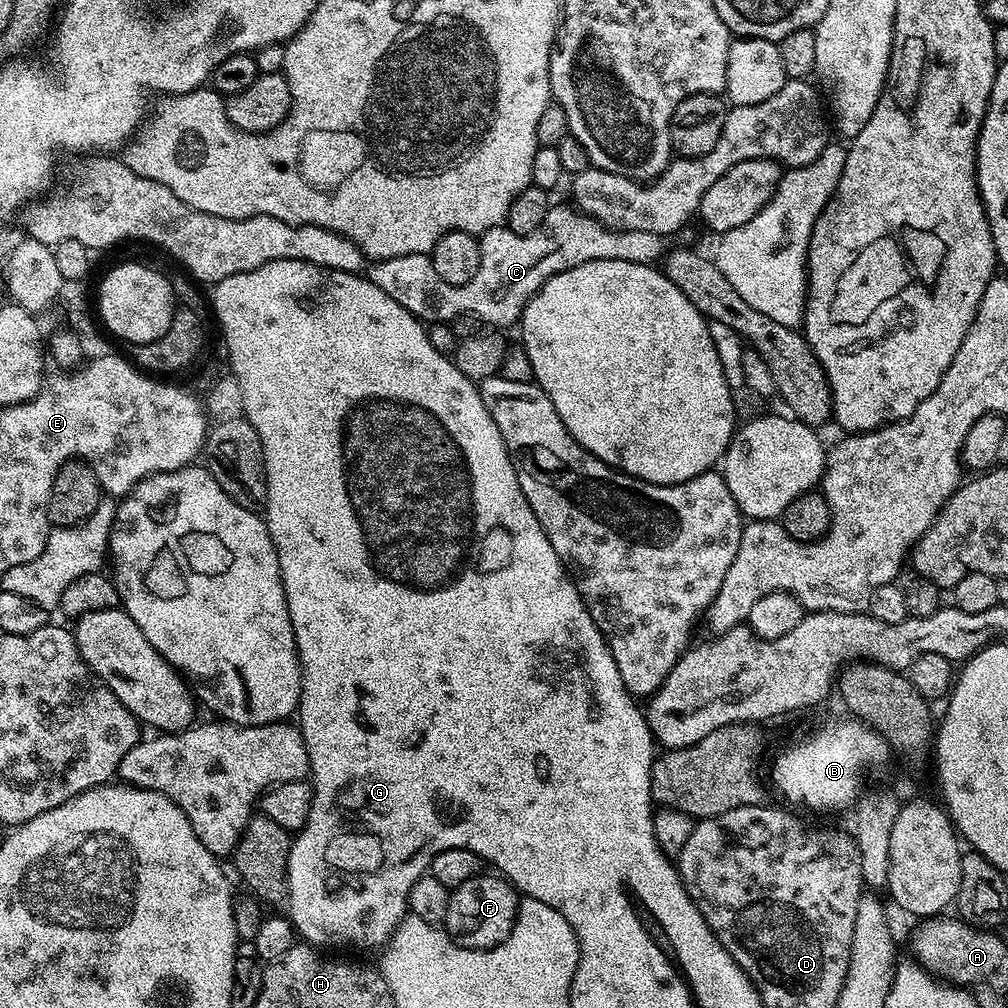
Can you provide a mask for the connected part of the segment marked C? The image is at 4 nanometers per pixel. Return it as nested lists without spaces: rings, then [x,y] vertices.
[[[560,204],[549,207],[546,218],[534,234],[519,236],[507,228],[491,228],[490,231],[483,233],[479,237],[480,241],[480,261],[478,262],[478,274],[470,278],[462,286],[454,286],[446,282],[434,270],[431,255],[428,254],[408,254],[390,260],[378,260],[371,265],[372,269],[366,272],[368,279],[373,280],[378,286],[378,290],[386,290],[398,306],[406,306],[410,314],[414,314],[422,322],[429,325],[441,322],[451,322],[459,316],[477,316],[485,325],[491,326],[496,330],[505,330],[519,321],[521,314],[524,313],[526,302],[540,289],[554,274],[562,274],[566,270],[574,270],[574,266],[582,266],[586,262],[595,260],[625,260],[626,262],[638,262],[639,264],[655,265],[657,261],[665,255],[665,237],[654,234],[653,232],[622,232],[615,228],[606,228],[599,220],[594,220],[590,216],[585,216],[583,212],[575,207]]]

